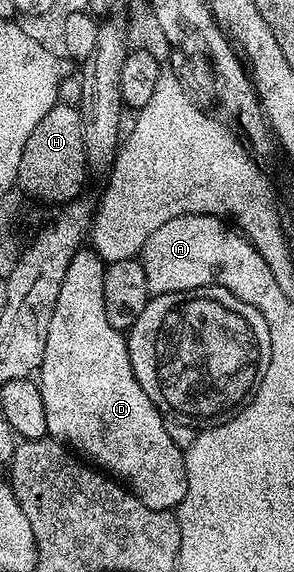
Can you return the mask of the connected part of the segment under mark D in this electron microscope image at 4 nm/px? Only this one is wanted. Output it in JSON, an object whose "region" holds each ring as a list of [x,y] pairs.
{"region":[[[88,246],[81,247],[74,258],[70,258],[70,266],[66,266],[66,278],[62,278],[62,290],[58,290],[54,314],[50,314],[46,350],[38,369],[40,393],[46,405],[48,436],[127,486],[143,504],[150,506],[150,510],[175,510],[182,498],[186,498],[188,471],[184,465],[184,452],[166,432],[165,413],[150,402],[146,390],[142,390],[138,378],[134,378],[125,333],[110,326],[110,318],[106,318],[105,267],[100,255]]]}

